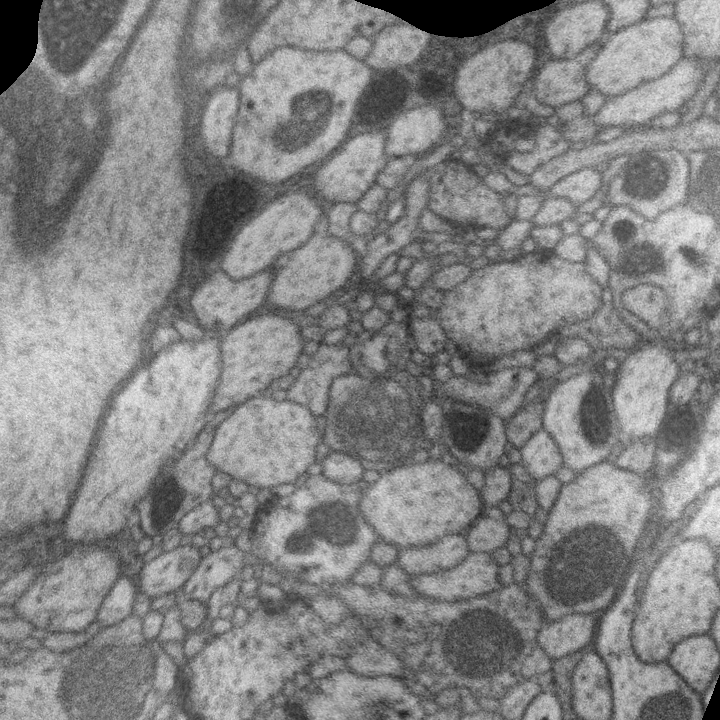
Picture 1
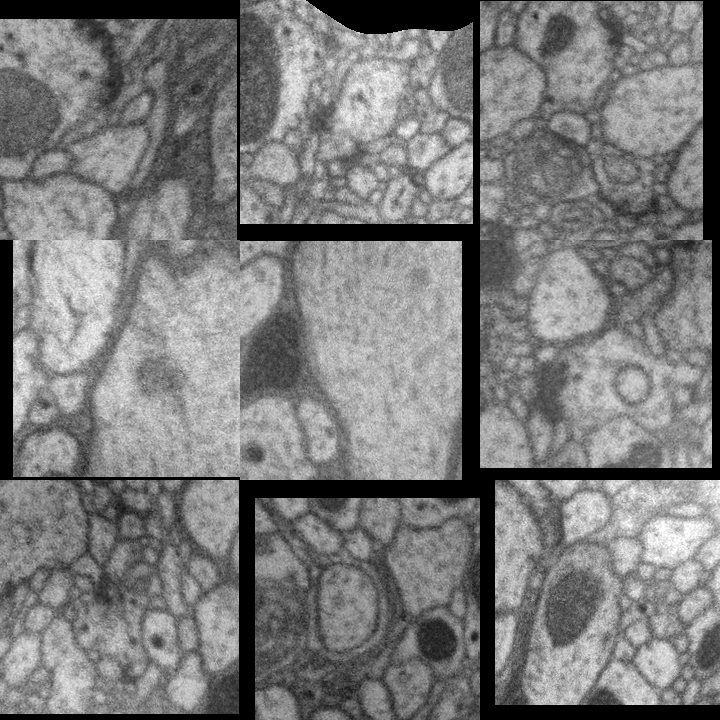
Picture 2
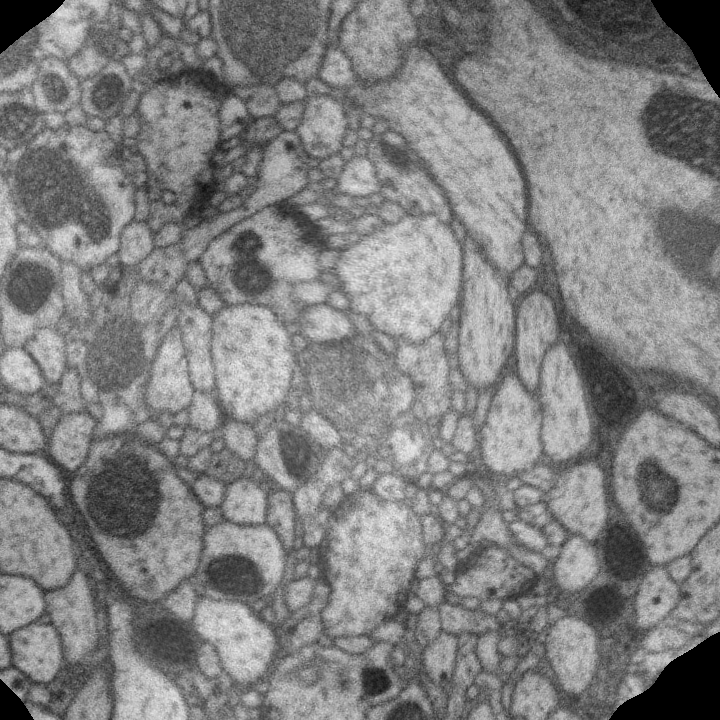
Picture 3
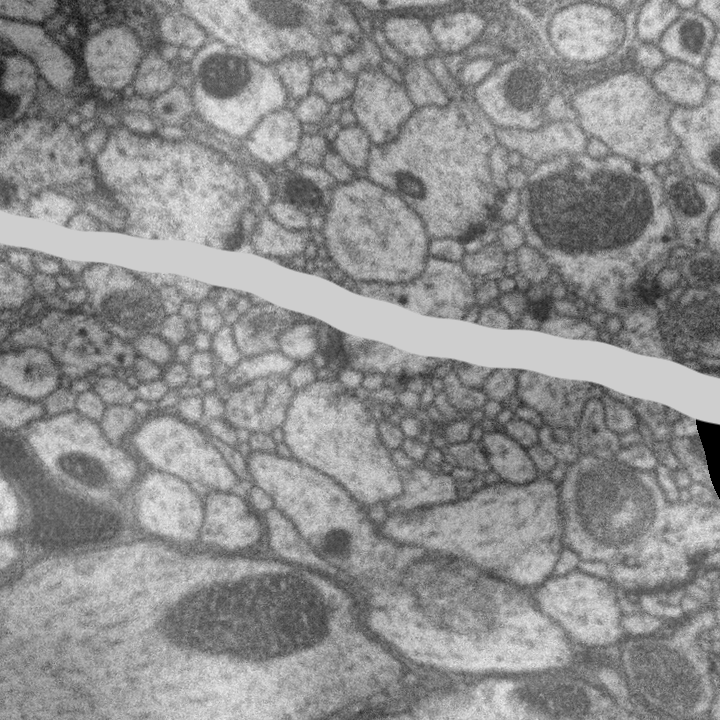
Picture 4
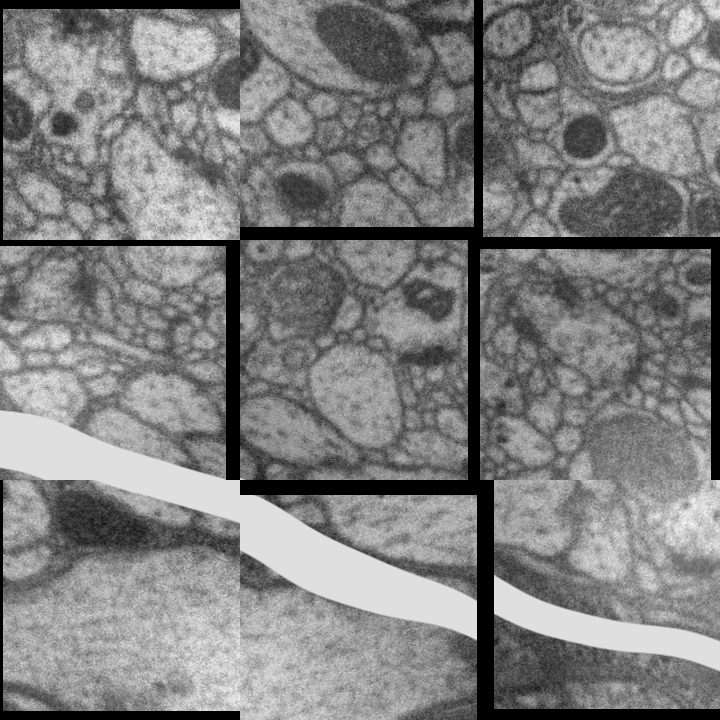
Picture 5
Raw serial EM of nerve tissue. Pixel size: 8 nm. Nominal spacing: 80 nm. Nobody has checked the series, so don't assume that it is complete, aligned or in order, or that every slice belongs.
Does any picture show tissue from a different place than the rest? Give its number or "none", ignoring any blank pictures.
none

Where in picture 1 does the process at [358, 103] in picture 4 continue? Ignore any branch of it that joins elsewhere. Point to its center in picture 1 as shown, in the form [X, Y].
[481, 572]

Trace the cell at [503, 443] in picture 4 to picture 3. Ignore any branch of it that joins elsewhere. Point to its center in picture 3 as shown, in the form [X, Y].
[320, 132]

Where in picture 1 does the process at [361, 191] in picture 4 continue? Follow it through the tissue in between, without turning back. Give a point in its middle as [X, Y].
[415, 503]

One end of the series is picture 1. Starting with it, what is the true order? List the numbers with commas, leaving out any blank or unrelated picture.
1, 3, 5, 2, 4

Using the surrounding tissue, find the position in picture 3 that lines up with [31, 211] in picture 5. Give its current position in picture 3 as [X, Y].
[457, 647]

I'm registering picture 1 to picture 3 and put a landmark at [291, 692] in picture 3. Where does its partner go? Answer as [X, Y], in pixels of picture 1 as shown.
[669, 301]

